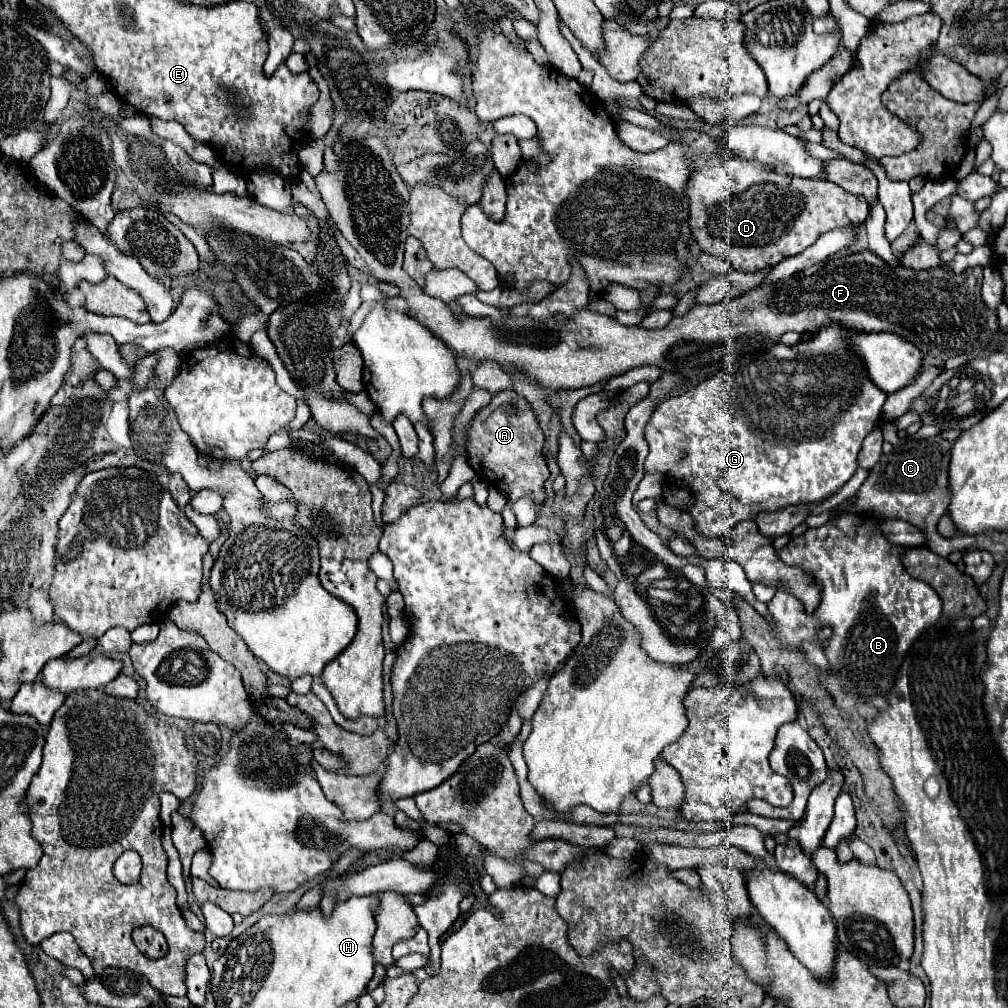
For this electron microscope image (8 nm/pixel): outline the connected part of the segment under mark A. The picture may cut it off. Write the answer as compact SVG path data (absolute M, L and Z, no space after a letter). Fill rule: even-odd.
M514 390L496 392L488 406L476 412L470 428L466 430L466 454L476 472L494 488L506 492L510 502L522 496L544 502L544 482L550 470L542 458L544 434L532 414L532 408Z

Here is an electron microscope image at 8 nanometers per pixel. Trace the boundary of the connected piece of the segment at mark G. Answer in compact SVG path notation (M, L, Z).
M828 326L828 330L820 330L820 334L816 334L808 342L798 342L794 346L776 344L770 350L766 350L750 360L744 360L736 366L730 366L730 368L716 372L714 376L700 382L698 386L694 386L692 390L688 390L682 396L666 398L656 408L656 412L652 414L652 418L644 430L644 438L650 446L650 454L644 462L644 470L672 478L676 482L676 486L688 490L694 496L694 504L688 510L688 514L692 516L694 530L698 534L702 534L704 538L724 538L736 522L754 520L762 512L762 506L768 512L768 510L780 510L780 508L794 506L794 504L824 502L826 498L836 494L852 478L852 474L858 468L856 456L860 452L862 440L870 434L876 420L880 418L880 410L882 410L882 404L886 400L886 394L882 390L876 390L876 386L872 386L872 382L868 382L868 376L864 374L864 368L860 366L860 360L856 358L856 354L852 354L852 350L848 350L848 346L844 346L848 336L850 334L844 334L844 330L836 330L836 326Z

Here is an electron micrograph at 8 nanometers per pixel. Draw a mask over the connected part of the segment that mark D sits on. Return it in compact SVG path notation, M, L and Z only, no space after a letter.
M684 130L680 132L678 140L686 142L694 150L694 154L698 154L696 170L688 184L692 236L702 248L702 252L726 260L738 272L752 274L768 266L774 266L782 258L800 254L804 248L812 246L816 238L820 238L822 234L836 228L858 226L868 216L868 204L864 202L864 198L856 198L854 194L840 190L840 186L836 186L834 182L828 182L822 178L818 180L788 178L788 176L774 174L772 170L766 170L756 162L744 162L736 156L728 158L728 154L716 156L720 154L716 152L718 148L716 140L698 130Z

